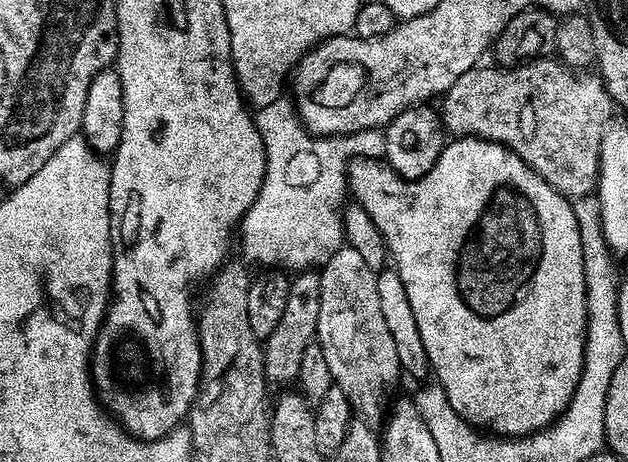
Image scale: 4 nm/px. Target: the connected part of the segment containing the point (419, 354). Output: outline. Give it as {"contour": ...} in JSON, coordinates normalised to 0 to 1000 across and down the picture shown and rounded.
{"contour":[[[570,442],[554,444],[546,459],[545,476],[548,481],[548,502],[554,535],[570,543],[581,561],[584,576],[600,589],[600,626],[604,628],[604,662],[610,669],[610,688],[616,695],[616,716],[623,721],[623,732],[629,740],[629,766],[635,766],[635,784],[639,786],[639,803],[646,816],[650,814],[677,814],[685,812],[686,799],[683,777],[680,775],[680,758],[674,758],[674,732],[667,725],[667,706],[661,697],[661,677],[654,671],[654,654],[648,645],[648,628],[642,628],[642,610],[635,602],[632,582],[624,576],[615,576],[613,582],[605,578],[615,571],[618,561],[618,539],[613,532],[613,519],[604,506],[602,491],[591,478],[589,465]]]}

